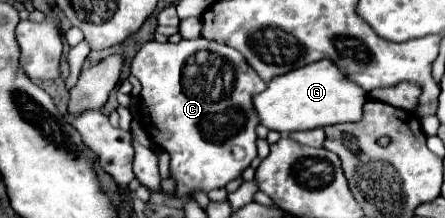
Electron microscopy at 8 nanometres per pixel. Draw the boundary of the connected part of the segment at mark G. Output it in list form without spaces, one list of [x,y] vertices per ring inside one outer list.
[[[329,59],[293,69],[281,77],[273,77],[267,83],[267,89],[253,97],[253,107],[259,115],[259,123],[269,131],[277,131],[281,135],[335,123],[359,121],[363,103],[365,91],[359,85],[353,85],[353,81],[349,81]]]

